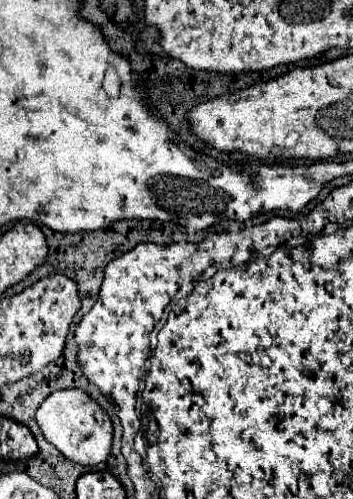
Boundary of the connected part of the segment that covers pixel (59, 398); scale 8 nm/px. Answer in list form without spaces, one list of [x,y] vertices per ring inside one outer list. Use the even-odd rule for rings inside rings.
[[[63,389],[51,393],[37,409],[37,423],[45,439],[59,449],[59,453],[79,465],[99,465],[107,461],[111,451],[113,427],[109,415],[81,389]]]

